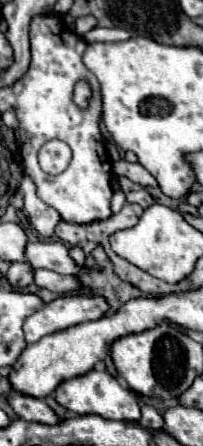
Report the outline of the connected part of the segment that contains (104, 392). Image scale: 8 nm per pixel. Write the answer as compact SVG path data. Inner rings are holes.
M88 371L86 375L62 381L56 389L56 401L72 413L78 415L100 415L104 419L118 419L118 421L138 421L140 419L140 405L130 389L122 387L116 377L108 371Z

